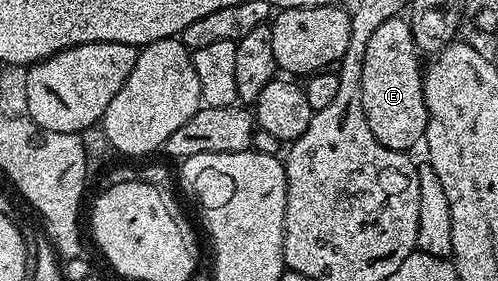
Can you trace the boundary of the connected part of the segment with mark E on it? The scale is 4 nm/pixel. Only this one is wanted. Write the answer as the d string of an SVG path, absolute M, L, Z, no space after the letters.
M403 16L386 19L370 35L370 43L366 43L366 55L362 59L362 111L374 139L391 149L412 151L424 140L424 127L428 122L428 108L424 103L424 84L422 82L422 65L419 65L416 44L412 38L411 24Z

